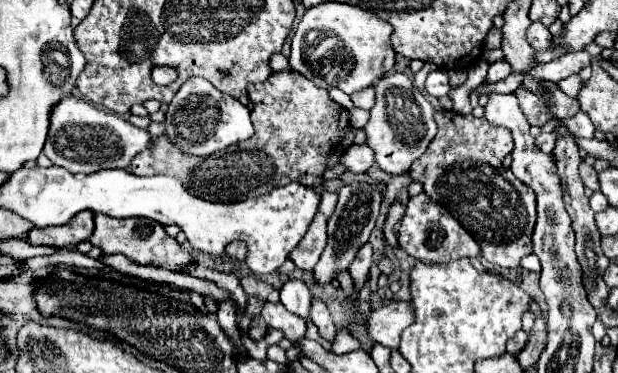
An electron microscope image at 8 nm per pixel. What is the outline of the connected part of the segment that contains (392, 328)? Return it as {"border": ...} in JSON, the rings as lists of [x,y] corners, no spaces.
{"border":[[[389,301],[385,307],[365,317],[369,323],[369,337],[389,349],[399,349],[399,337],[407,325],[413,323],[413,313],[409,301]]]}

